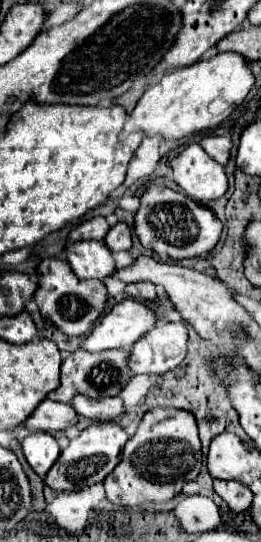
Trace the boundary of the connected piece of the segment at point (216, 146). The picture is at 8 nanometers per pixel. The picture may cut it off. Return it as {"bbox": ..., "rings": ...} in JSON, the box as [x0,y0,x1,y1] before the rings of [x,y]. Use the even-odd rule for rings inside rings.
{"bbox":[200,135,232,165],"rings":[[[220,135],[220,137],[204,137],[200,141],[202,149],[220,165],[226,165],[230,159],[230,149],[232,149],[232,139],[228,135]]]}

